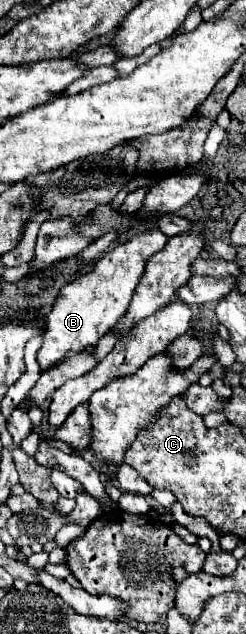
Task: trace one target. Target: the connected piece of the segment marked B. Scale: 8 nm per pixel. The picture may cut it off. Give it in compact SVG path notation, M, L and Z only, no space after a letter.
M147 229L133 239L119 243L111 253L105 253L101 259L97 259L89 273L79 275L61 289L51 313L47 315L43 347L37 353L37 361L43 371L63 359L67 351L81 351L87 345L95 345L113 327L113 323L125 315L131 295L145 271L145 263L151 255L165 247L167 239L169 237L161 229Z

